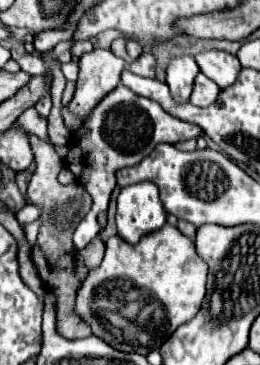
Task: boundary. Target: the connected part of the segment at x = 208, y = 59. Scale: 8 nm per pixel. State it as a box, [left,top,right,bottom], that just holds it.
[194,50,242,88]

